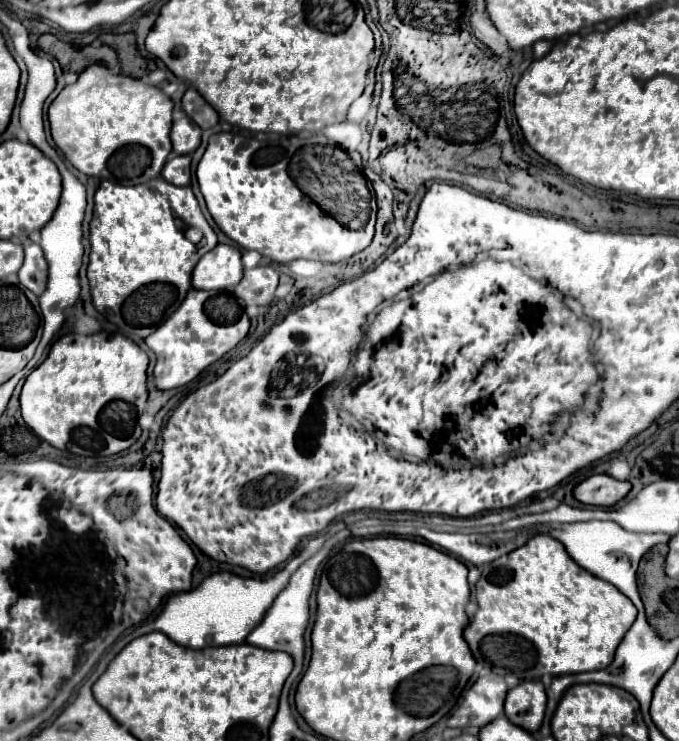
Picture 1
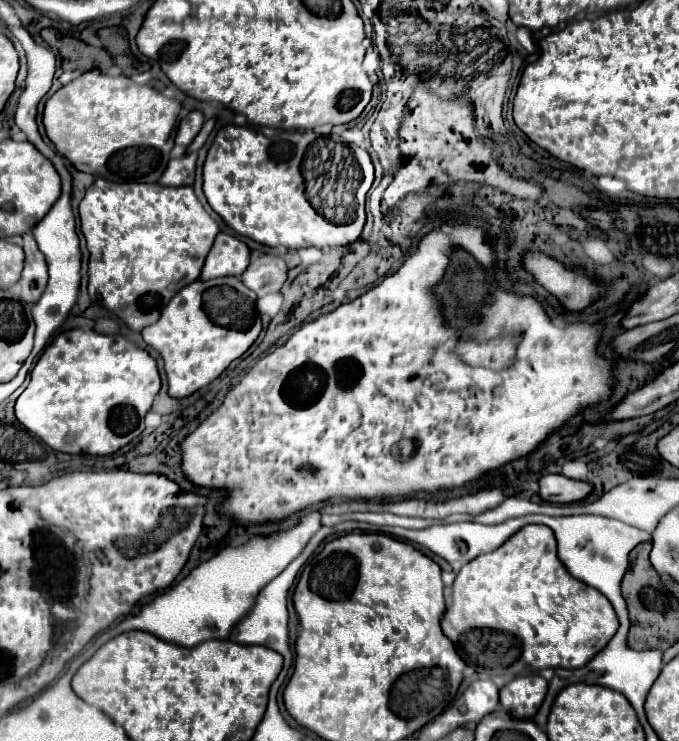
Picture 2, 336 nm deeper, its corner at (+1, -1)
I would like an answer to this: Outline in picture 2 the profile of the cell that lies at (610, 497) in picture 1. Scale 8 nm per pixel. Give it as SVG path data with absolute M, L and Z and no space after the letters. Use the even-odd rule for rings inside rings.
M548 474L540 478L540 496L546 502L570 504L580 502L592 494L592 486L582 480L572 480L562 474Z

